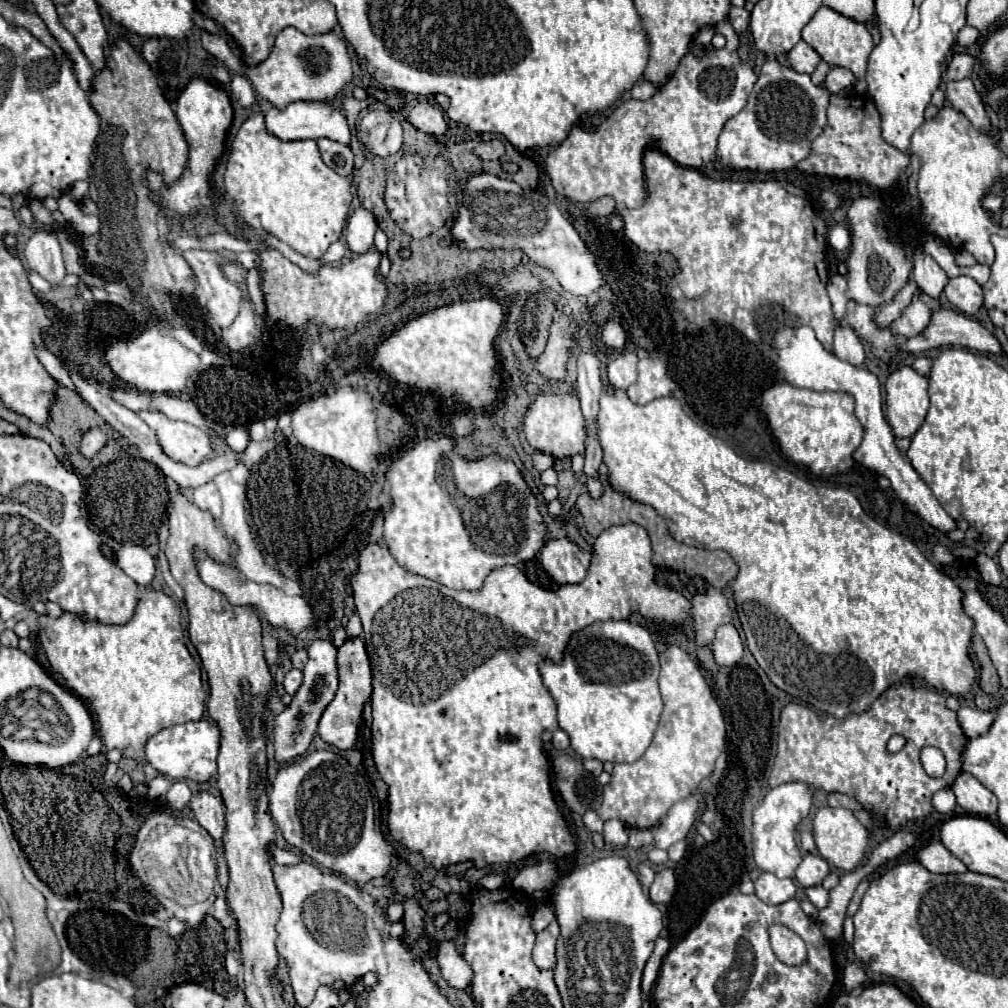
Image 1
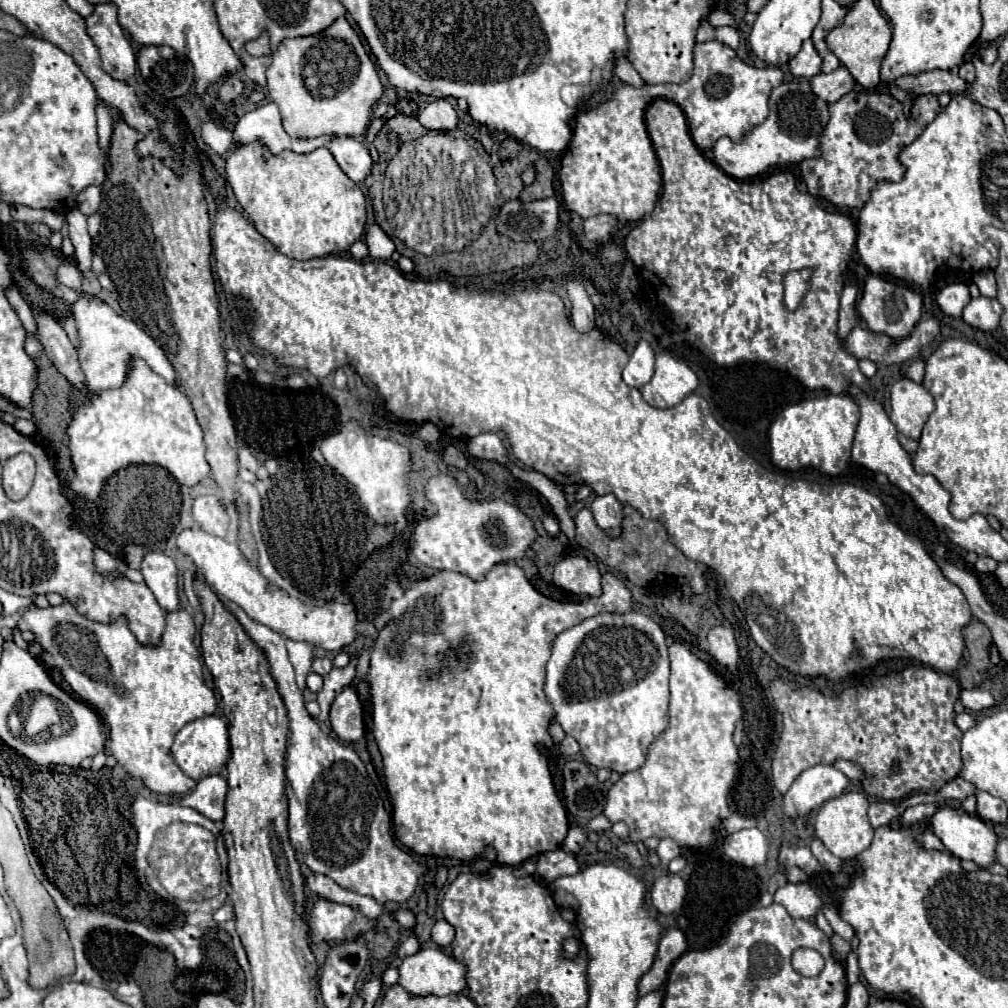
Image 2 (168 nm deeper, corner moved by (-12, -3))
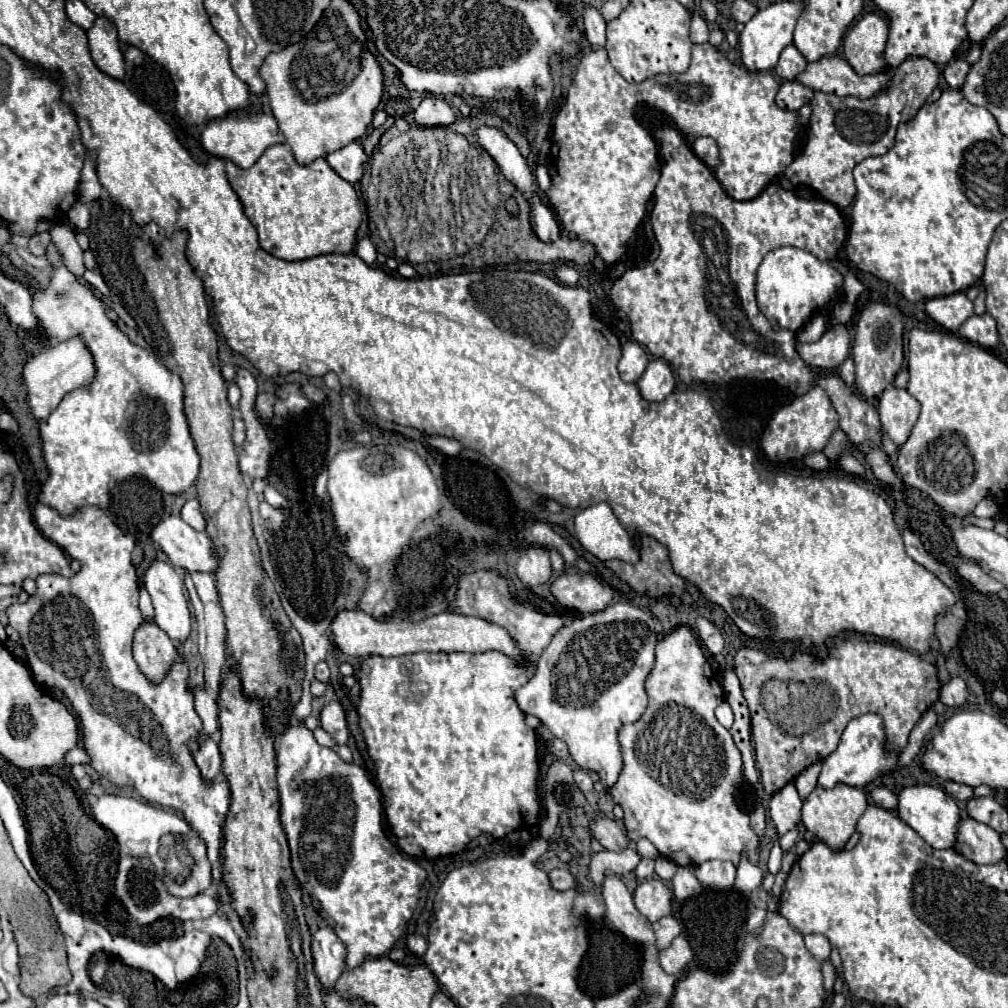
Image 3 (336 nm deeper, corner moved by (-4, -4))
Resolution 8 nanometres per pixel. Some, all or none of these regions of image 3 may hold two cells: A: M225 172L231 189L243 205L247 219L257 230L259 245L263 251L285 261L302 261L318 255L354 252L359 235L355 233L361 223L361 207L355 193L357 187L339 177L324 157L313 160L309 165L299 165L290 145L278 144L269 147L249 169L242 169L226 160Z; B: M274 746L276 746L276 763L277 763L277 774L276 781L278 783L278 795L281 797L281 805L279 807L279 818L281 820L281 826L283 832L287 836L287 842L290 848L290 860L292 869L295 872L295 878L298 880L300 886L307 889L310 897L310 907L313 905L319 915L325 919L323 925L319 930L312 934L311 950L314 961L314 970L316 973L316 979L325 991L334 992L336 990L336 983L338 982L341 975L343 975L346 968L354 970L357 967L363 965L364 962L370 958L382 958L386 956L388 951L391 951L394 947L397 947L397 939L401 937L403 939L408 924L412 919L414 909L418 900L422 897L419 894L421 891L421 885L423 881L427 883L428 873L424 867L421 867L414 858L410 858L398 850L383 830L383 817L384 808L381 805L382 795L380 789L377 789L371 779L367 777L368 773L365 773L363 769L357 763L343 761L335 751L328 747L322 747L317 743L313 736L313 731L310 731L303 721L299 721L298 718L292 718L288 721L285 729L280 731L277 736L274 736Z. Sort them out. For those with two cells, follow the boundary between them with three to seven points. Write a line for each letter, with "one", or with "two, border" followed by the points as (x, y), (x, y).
A: one
B: two, border (324, 924), (327, 924), (334, 931), (346, 948), (345, 965), (347, 967)

